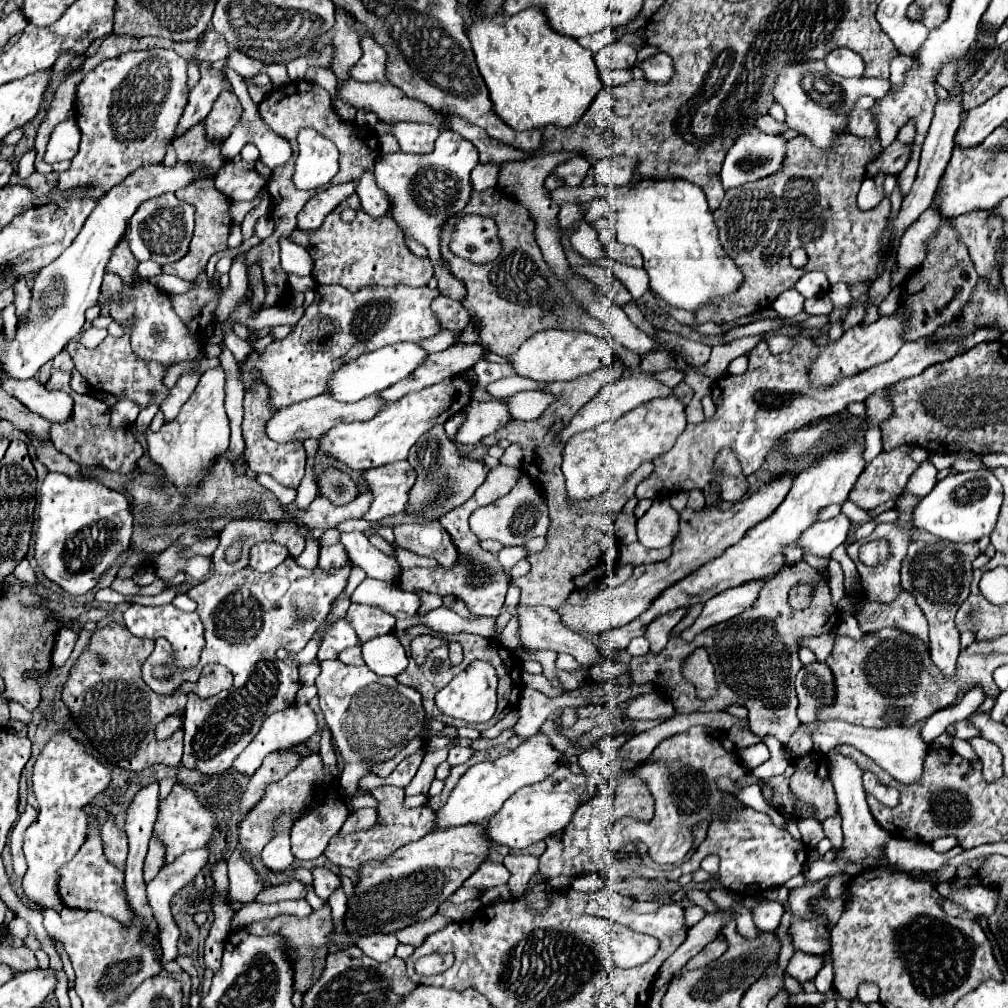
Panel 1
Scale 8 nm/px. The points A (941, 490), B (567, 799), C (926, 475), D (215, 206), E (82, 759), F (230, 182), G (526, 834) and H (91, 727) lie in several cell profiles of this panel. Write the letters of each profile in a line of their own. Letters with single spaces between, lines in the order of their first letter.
A
B G
C
D
E
F
H

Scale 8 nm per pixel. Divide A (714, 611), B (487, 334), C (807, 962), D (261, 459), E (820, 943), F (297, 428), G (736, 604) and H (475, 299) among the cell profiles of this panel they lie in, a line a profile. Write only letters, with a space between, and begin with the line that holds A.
A G
B H
C
D
E
F

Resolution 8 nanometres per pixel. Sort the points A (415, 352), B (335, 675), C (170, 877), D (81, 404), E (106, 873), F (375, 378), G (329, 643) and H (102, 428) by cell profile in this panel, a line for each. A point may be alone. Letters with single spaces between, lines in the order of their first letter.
A F
B
C
D H
E
G

